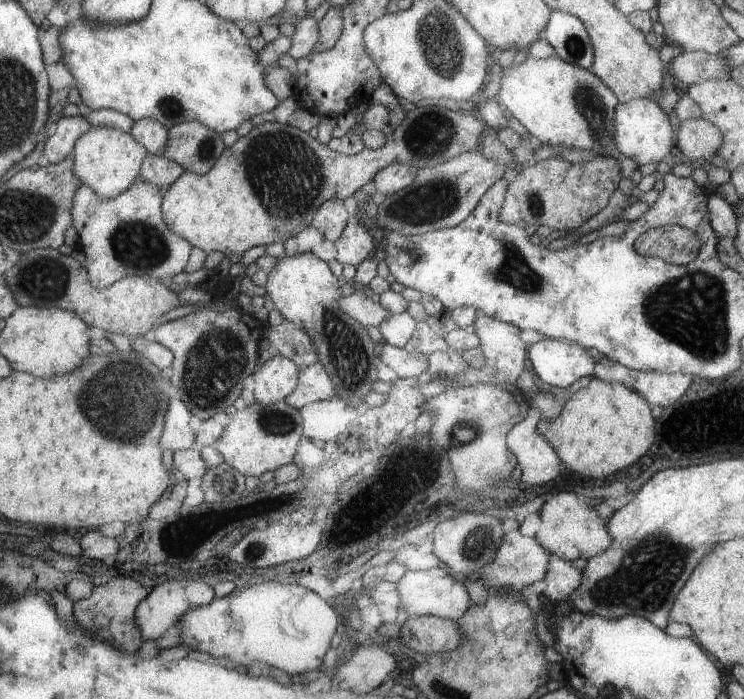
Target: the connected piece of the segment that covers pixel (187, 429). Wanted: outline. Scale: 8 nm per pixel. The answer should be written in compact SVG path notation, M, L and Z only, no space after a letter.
M169 400L169 416L164 418L160 444L167 450L182 451L193 447L196 422L181 400Z

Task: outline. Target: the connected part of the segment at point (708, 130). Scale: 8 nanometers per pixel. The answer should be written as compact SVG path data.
M702 117L678 122L677 148L690 160L706 160L721 146L720 130Z

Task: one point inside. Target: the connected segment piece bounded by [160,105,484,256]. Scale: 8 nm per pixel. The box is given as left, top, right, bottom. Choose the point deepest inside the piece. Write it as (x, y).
(266, 187)

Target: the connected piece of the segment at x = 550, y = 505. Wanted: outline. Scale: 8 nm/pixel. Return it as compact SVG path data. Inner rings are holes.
M556 491L539 507L540 525L534 537L550 554L566 561L588 559L603 552L612 544L612 536L603 528L603 522L595 514L593 506L580 501L573 492Z

